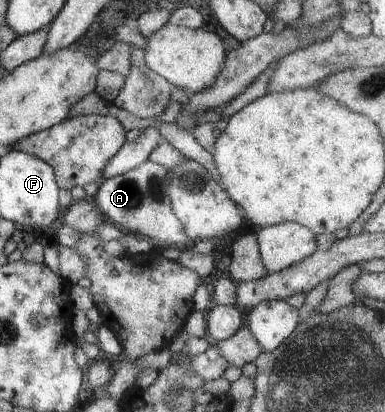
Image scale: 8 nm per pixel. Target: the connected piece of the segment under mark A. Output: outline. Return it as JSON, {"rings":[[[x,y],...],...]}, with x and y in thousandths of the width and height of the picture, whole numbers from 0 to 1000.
{"rings":[[[382,388],[361,405],[327,415],[322,422],[270,437],[255,454],[249,471],[231,483],[247,488],[249,505],[288,544],[299,546],[319,566],[387,578],[403,595],[410,592],[426,600],[455,597],[473,607],[488,604],[499,595],[494,575],[483,568],[483,556],[460,532],[442,500],[442,483],[434,466],[434,437],[439,427],[439,410],[418,396],[405,398]]]}

